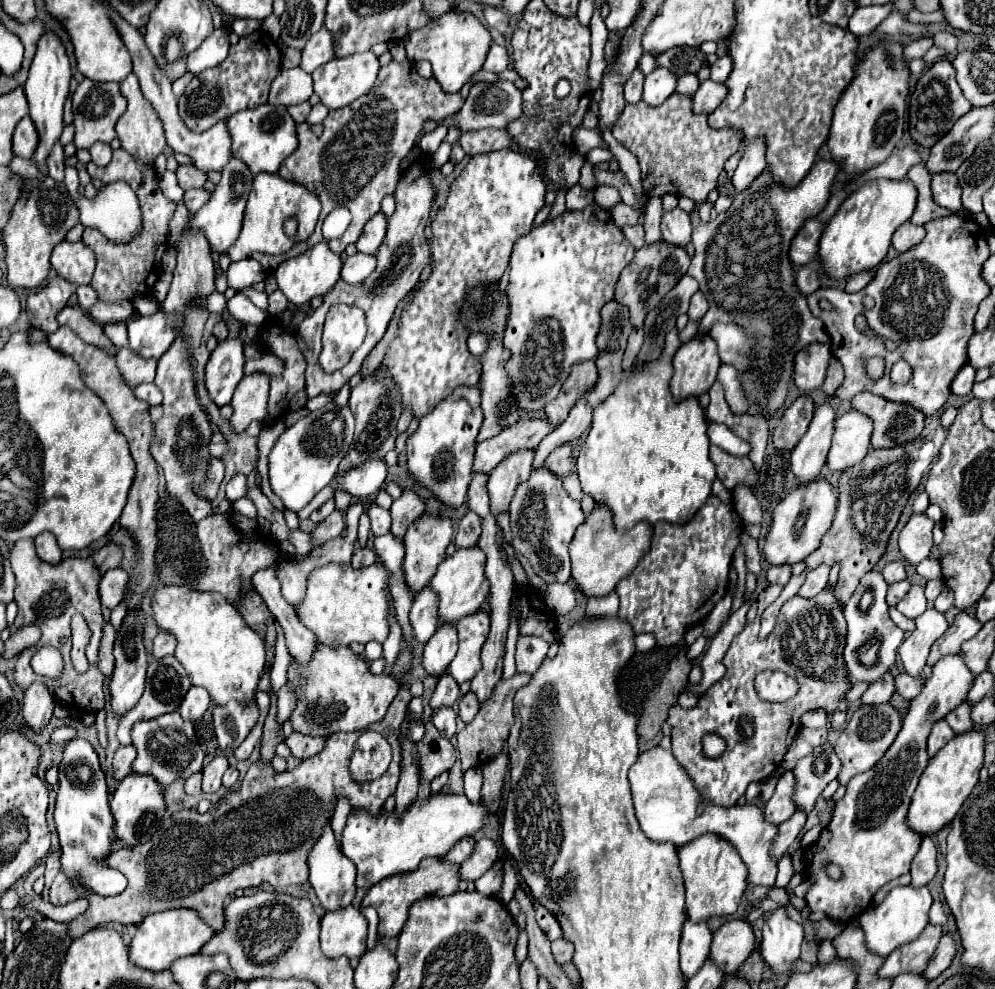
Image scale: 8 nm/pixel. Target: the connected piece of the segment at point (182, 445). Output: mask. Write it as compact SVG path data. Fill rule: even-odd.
M196 306L188 308L184 336L176 338L172 342L170 350L158 360L158 370L156 370L154 384L164 394L164 400L162 400L164 414L162 414L160 420L154 422L154 440L150 444L150 454L164 468L168 494L176 496L178 502L186 508L186 512L194 520L202 520L202 518L214 514L212 504L204 498L198 498L192 492L192 484L204 482L204 478L206 478L206 464L208 464L208 458L210 458L208 442L210 442L210 436L212 436L210 418L206 416L206 412L198 404L196 388L194 388L194 376L192 376L192 368L188 364L188 358L200 346L202 328L204 328L206 318L208 318L208 310L204 312L202 308L196 308Z

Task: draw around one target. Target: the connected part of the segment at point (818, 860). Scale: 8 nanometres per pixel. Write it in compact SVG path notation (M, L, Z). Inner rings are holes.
M962 654L944 656L932 668L932 676L924 682L922 692L908 702L902 728L888 752L872 770L856 774L848 782L846 796L836 804L830 826L826 832L820 832L818 840L810 848L804 850L804 872L812 882L806 892L806 902L812 912L824 912L828 918L846 924L868 910L874 894L886 882L910 870L912 858L916 856L922 838L908 828L906 812L920 774L930 760L926 752L926 740L932 724L966 700L972 682L974 676L968 672ZM826 864L842 866L844 876L840 880L826 878Z

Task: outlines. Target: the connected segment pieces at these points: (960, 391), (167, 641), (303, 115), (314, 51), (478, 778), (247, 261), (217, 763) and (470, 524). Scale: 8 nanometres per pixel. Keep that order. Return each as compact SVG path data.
M966 364L952 381L952 393L960 397L970 394L970 390L972 390L972 386L974 386L974 374L976 374L976 370L974 370L970 364Z
M158 632L158 636L154 638L152 656L154 658L164 658L168 654L174 654L174 650L176 650L176 638L168 632Z
M308 101L298 105L289 106L287 108L289 114L292 116L293 120L296 123L306 122L307 117L311 112L311 109L312 109L312 106Z
M322 28L320 32L312 34L310 40L306 42L304 50L302 50L302 60L300 60L300 68L306 70L308 74L312 74L316 68L320 68L322 64L330 62L334 58L334 44L332 44L332 34Z
M470 770L464 774L464 788L466 798L478 802L480 800L480 788L482 788L482 770Z
M244 258L240 262L232 262L228 268L228 286L236 288L238 292L242 288L252 286L254 282L264 280L264 270L254 258Z
M216 756L202 770L202 792L216 792L222 786L222 774L228 770L226 756Z
M468 510L464 514L464 518L458 524L458 532L456 532L456 546L458 548L472 548L476 546L478 538L480 538L480 518L476 516L476 512Z

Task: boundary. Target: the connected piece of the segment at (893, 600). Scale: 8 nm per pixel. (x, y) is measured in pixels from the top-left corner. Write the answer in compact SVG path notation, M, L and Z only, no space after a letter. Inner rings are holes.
M902 580L902 582L894 582L888 586L888 606L896 606L900 598L904 598L910 590L910 580Z

